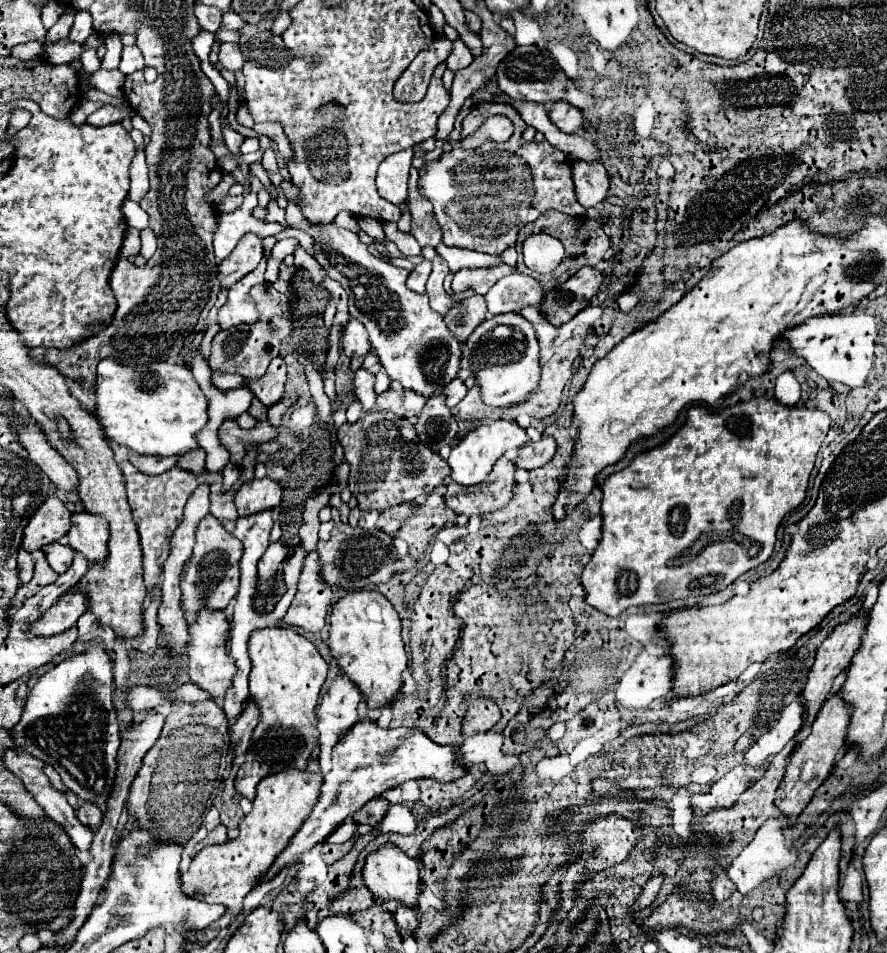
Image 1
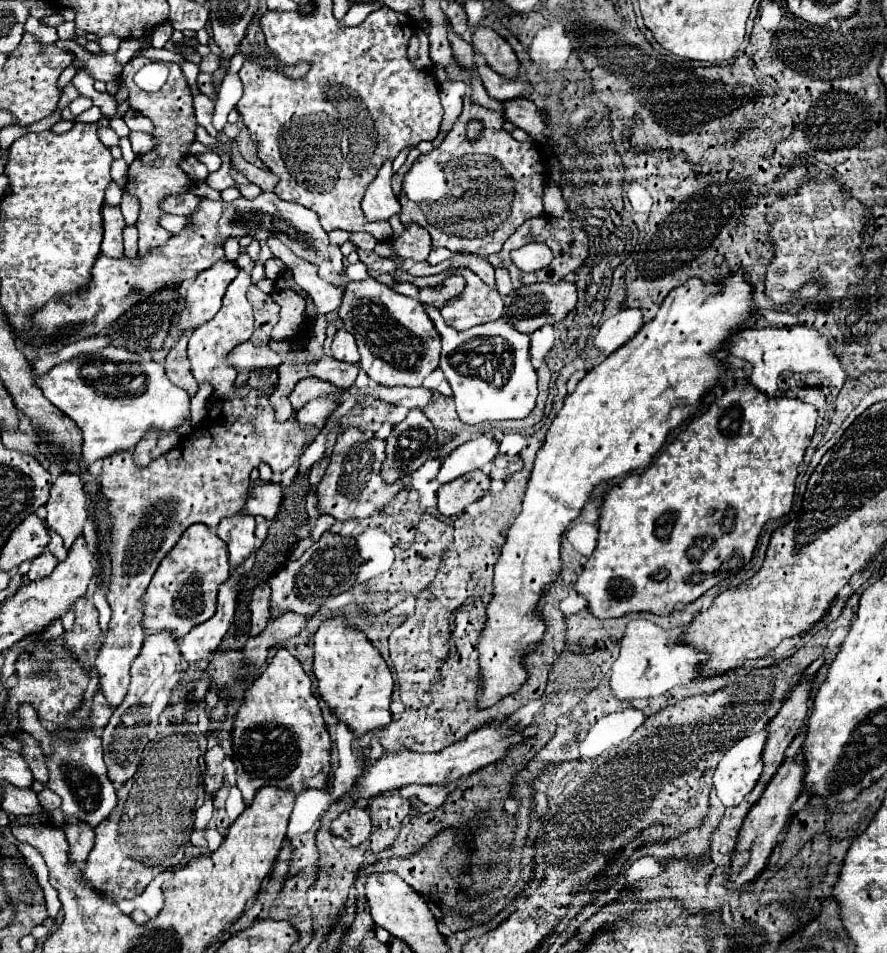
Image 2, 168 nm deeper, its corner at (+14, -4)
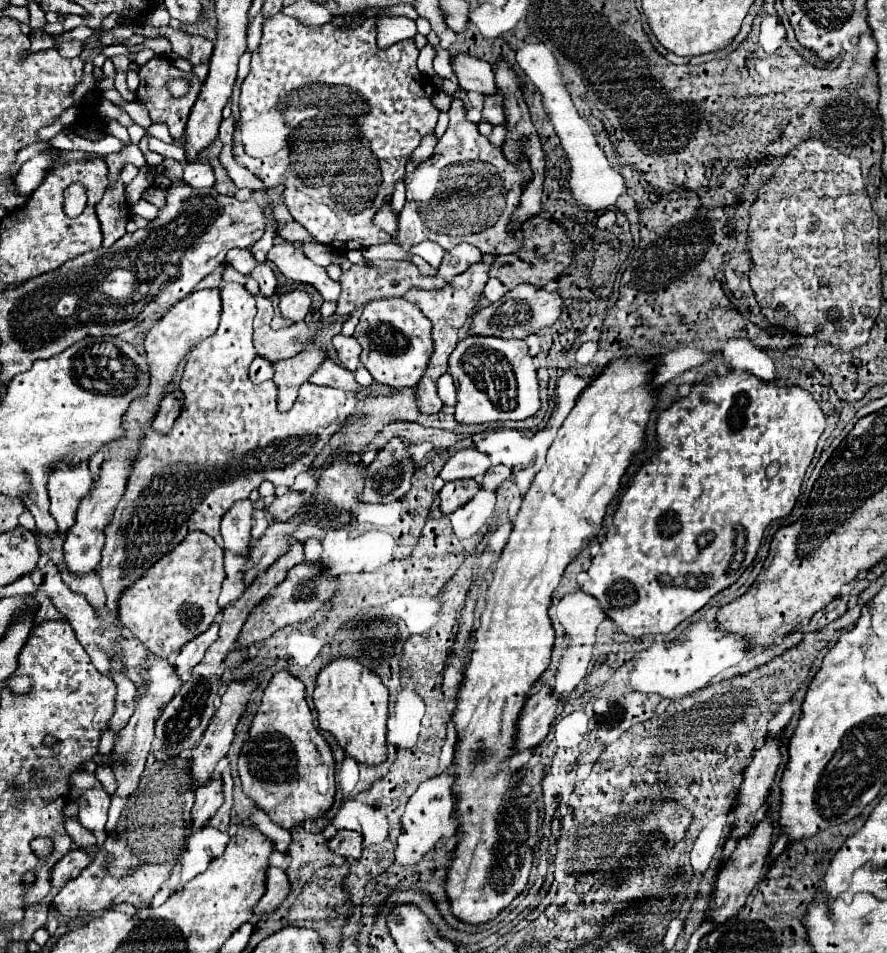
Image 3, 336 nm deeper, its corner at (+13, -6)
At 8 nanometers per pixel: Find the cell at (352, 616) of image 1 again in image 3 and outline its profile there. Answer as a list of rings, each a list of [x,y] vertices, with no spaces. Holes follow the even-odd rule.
[[[338,657],[330,661],[326,667],[320,669],[314,689],[314,707],[318,711],[318,725],[320,729],[330,731],[338,745],[356,761],[378,765],[386,761],[386,721],[388,721],[388,687],[382,683],[382,679],[364,667],[354,657]]]

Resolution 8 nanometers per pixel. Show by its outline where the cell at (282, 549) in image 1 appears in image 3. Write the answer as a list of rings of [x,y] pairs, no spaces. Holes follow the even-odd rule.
[[[216,619],[216,623],[214,623],[208,631],[204,631],[204,633],[198,635],[196,639],[188,641],[186,647],[182,647],[182,651],[178,653],[178,657],[176,657],[176,661],[174,661],[178,675],[192,671],[192,667],[202,661],[204,651],[206,651],[206,649],[216,641],[216,637],[218,637],[218,627],[220,627],[220,621]]]

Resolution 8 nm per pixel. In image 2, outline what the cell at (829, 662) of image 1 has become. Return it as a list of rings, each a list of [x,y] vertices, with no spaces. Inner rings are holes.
[[[811,681],[799,683],[791,697],[785,701],[777,717],[769,723],[767,729],[767,741],[763,749],[763,773],[759,781],[767,785],[767,781],[775,775],[781,761],[785,759],[785,749],[791,745],[793,737],[799,733],[799,727],[803,725],[807,717],[807,701],[809,701],[809,689]]]

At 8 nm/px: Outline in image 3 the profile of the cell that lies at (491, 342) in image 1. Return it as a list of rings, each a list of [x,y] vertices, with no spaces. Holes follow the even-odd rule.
[[[468,335],[460,339],[448,359],[448,373],[456,385],[456,411],[454,417],[458,423],[490,423],[490,421],[504,421],[504,419],[528,419],[536,415],[540,409],[540,393],[538,393],[538,379],[536,367],[528,353],[528,345],[522,339],[500,339],[500,337],[486,337],[486,335]]]

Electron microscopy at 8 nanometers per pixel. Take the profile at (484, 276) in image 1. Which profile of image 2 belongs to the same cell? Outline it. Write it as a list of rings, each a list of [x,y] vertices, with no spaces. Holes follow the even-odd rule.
[[[497,269],[497,291],[501,295],[507,295],[511,291],[511,279],[509,279],[509,273],[505,273],[503,269]]]

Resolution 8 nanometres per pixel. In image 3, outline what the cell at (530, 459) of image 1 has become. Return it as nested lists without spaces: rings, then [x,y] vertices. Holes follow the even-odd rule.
[[[504,465],[490,467],[490,469],[486,471],[484,479],[482,479],[482,489],[490,489],[490,491],[498,489],[500,483],[510,477],[510,473],[512,473],[512,469],[510,469],[510,467],[504,467]]]

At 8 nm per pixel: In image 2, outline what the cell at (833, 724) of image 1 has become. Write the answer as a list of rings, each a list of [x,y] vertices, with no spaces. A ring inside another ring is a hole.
[[[797,753],[795,759],[787,759],[779,767],[775,777],[765,787],[759,803],[755,807],[751,807],[749,815],[743,821],[743,827],[741,827],[741,833],[739,833],[739,839],[737,839],[737,849],[733,851],[735,855],[733,855],[731,869],[729,869],[729,881],[725,885],[731,891],[741,891],[749,881],[753,881],[761,873],[767,857],[771,855],[773,847],[777,845],[777,833],[785,827],[785,823],[791,815],[789,813],[791,803],[795,803],[795,799],[801,795],[803,771],[805,771],[805,761],[803,761],[803,755]]]

